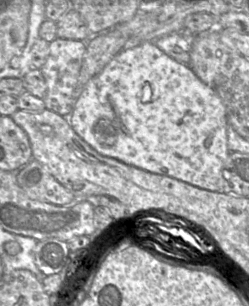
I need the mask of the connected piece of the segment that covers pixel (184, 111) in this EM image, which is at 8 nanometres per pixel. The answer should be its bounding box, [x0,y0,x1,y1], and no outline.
[68,42,230,192]

